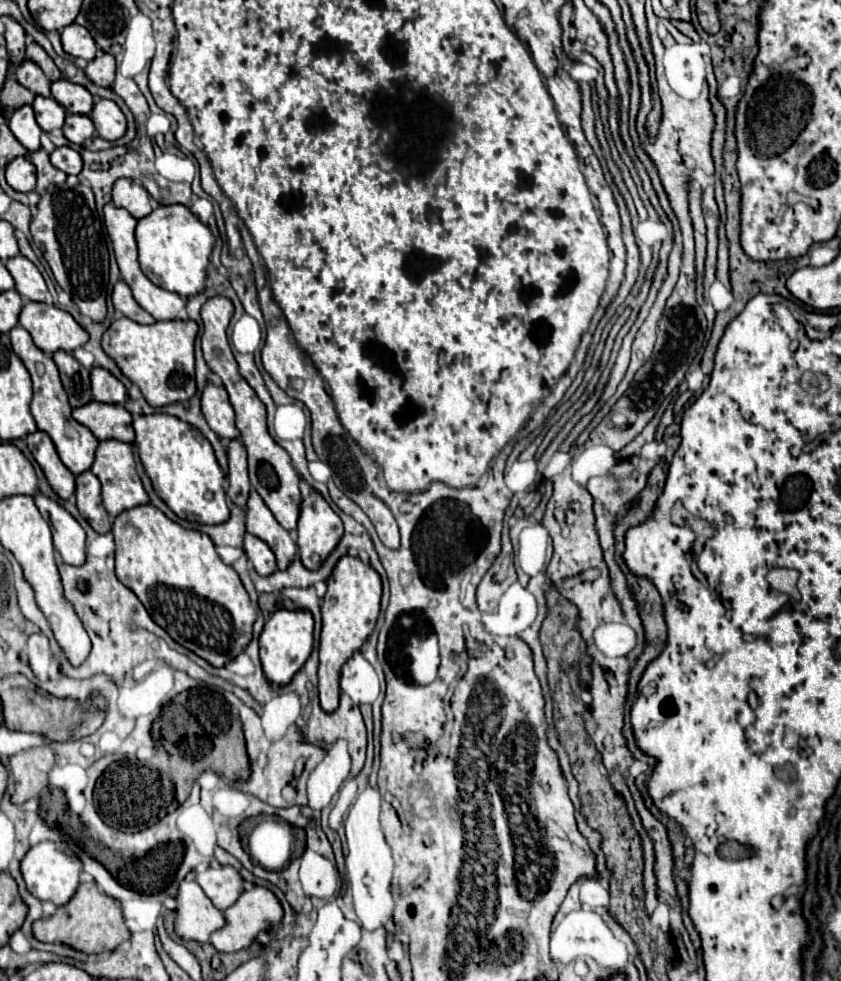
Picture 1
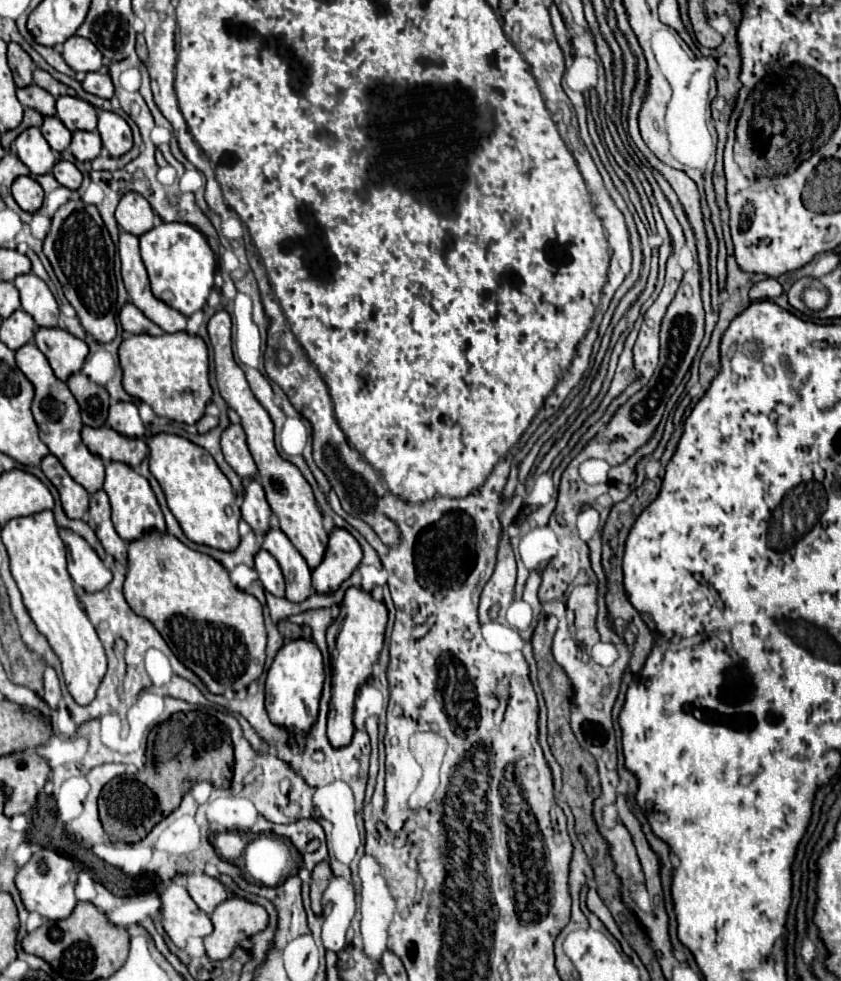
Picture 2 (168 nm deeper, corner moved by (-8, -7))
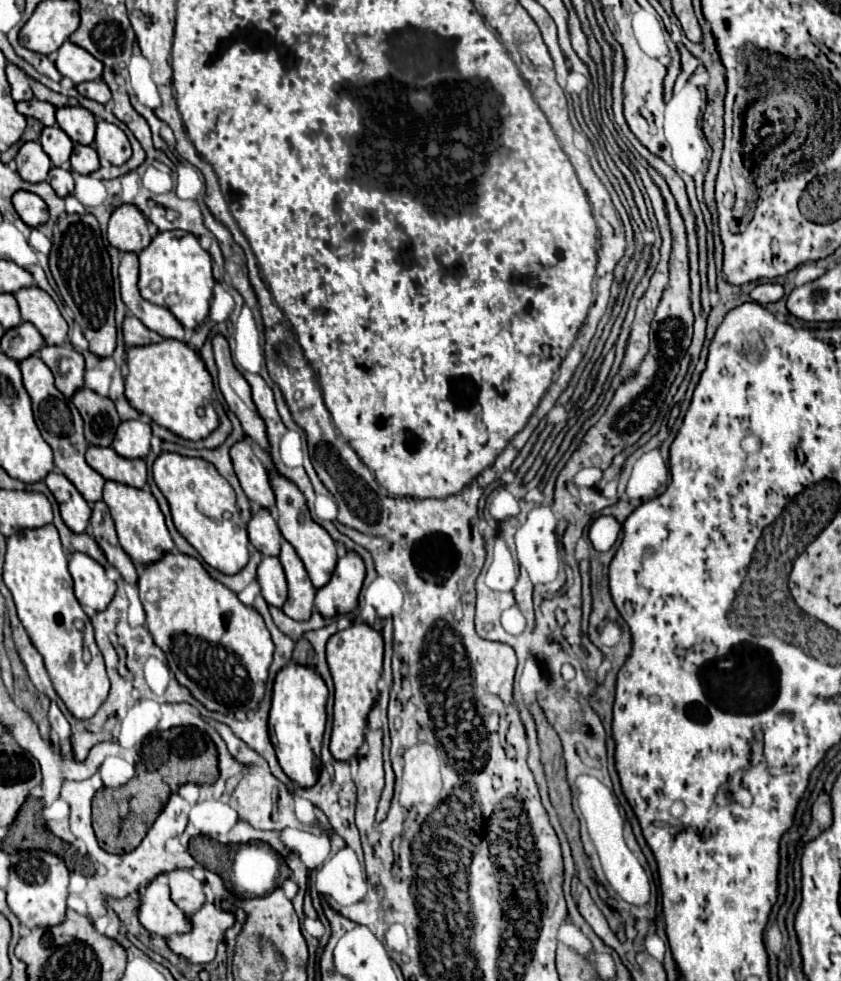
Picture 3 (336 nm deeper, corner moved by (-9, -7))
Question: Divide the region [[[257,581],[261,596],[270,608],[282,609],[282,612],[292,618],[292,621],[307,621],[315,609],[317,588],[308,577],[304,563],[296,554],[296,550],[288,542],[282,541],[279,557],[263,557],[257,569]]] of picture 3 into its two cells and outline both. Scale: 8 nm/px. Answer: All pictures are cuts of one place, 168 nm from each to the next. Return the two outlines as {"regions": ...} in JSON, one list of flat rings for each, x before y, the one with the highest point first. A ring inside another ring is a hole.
{"regions":[[[282,541,279,554,281,566,287,580,288,595,286,603,282,605,282,612,292,618,292,621,307,621,315,609,317,588,308,577,304,563,296,554,296,550,288,542]],[[263,557,257,569,261,596,270,608,281,609,286,603,288,588,284,568,279,557]]]}

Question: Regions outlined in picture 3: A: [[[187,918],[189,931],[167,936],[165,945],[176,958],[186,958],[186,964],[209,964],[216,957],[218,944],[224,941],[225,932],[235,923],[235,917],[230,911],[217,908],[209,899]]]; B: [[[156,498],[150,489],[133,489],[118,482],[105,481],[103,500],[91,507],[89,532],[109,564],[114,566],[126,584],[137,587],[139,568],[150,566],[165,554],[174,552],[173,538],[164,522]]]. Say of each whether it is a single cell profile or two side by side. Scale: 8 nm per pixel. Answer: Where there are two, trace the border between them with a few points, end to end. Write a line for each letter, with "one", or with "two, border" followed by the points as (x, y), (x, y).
A: one
B: two, border (103, 500), (113, 520), (119, 545), (138, 568)

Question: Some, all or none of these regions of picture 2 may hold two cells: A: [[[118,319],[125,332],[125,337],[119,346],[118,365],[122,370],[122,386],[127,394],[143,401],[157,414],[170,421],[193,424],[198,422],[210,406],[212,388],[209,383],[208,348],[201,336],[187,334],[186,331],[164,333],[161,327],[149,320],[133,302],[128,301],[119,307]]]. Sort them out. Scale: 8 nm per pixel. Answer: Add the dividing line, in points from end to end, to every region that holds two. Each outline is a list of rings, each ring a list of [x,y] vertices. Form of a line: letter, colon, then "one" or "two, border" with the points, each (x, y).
A: two, border (164, 333), (159, 335), (151, 335), (149, 333), (127, 334)

